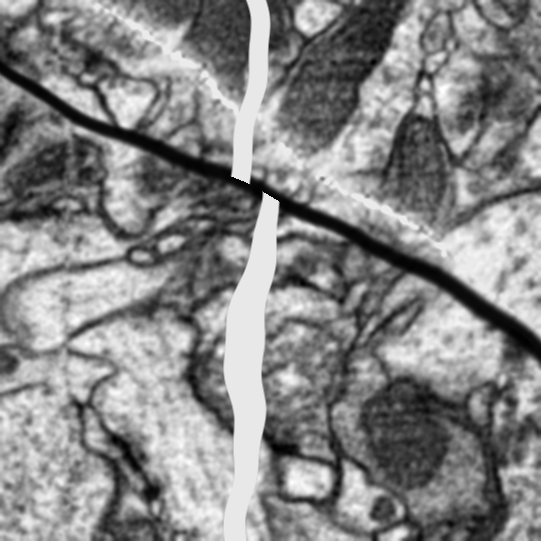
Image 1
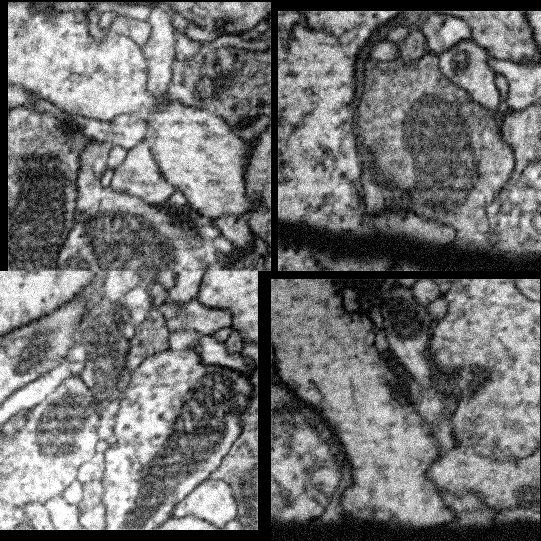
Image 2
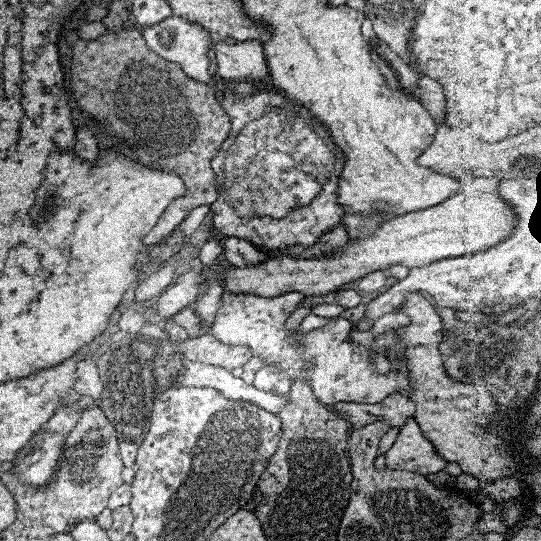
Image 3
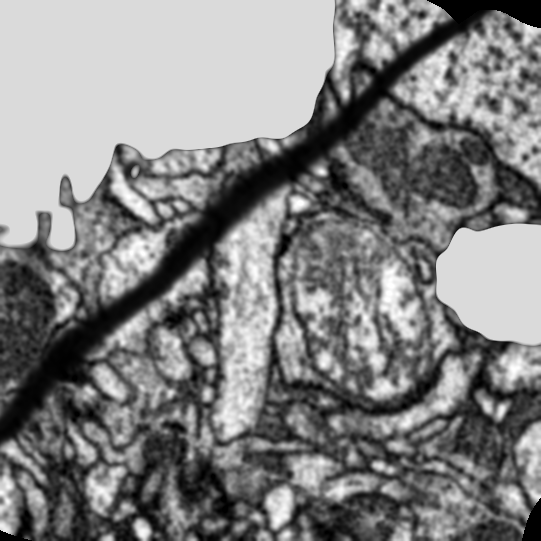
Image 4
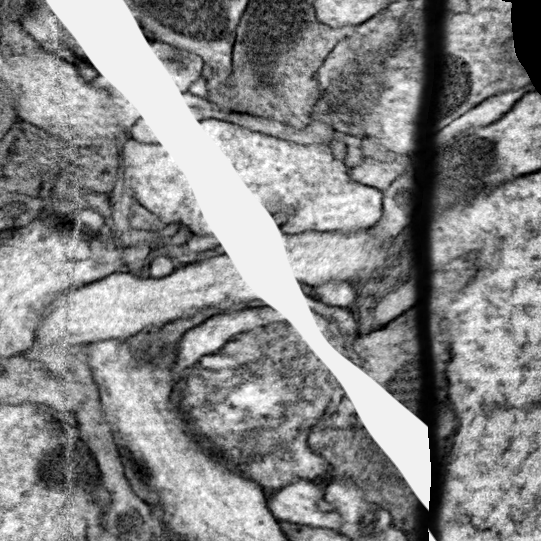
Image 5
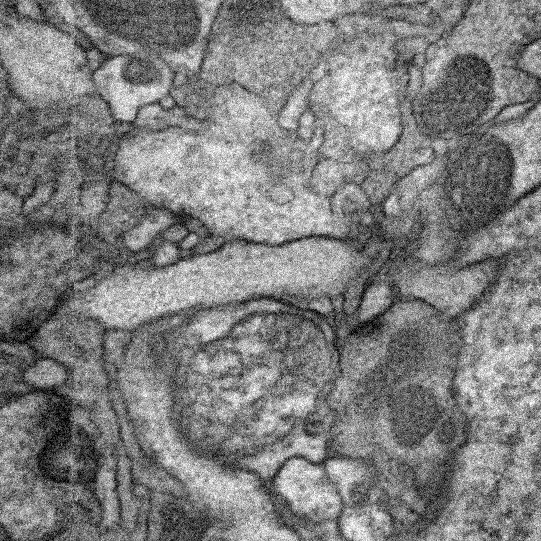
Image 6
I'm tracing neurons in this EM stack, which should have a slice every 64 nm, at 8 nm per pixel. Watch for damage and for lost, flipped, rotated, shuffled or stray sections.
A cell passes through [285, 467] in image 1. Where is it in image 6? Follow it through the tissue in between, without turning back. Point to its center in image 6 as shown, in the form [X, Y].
[301, 482]

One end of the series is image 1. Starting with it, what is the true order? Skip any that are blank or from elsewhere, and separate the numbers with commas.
1, 3, 2, 5, 6, 4

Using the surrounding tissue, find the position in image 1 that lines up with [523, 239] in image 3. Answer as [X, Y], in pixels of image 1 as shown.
[7, 284]

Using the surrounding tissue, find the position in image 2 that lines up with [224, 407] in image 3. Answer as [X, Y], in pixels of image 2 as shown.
[204, 370]

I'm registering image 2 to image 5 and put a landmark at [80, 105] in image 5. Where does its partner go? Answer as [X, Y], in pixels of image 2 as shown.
[191, 161]

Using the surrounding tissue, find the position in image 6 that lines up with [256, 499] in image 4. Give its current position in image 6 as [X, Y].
[44, 352]

